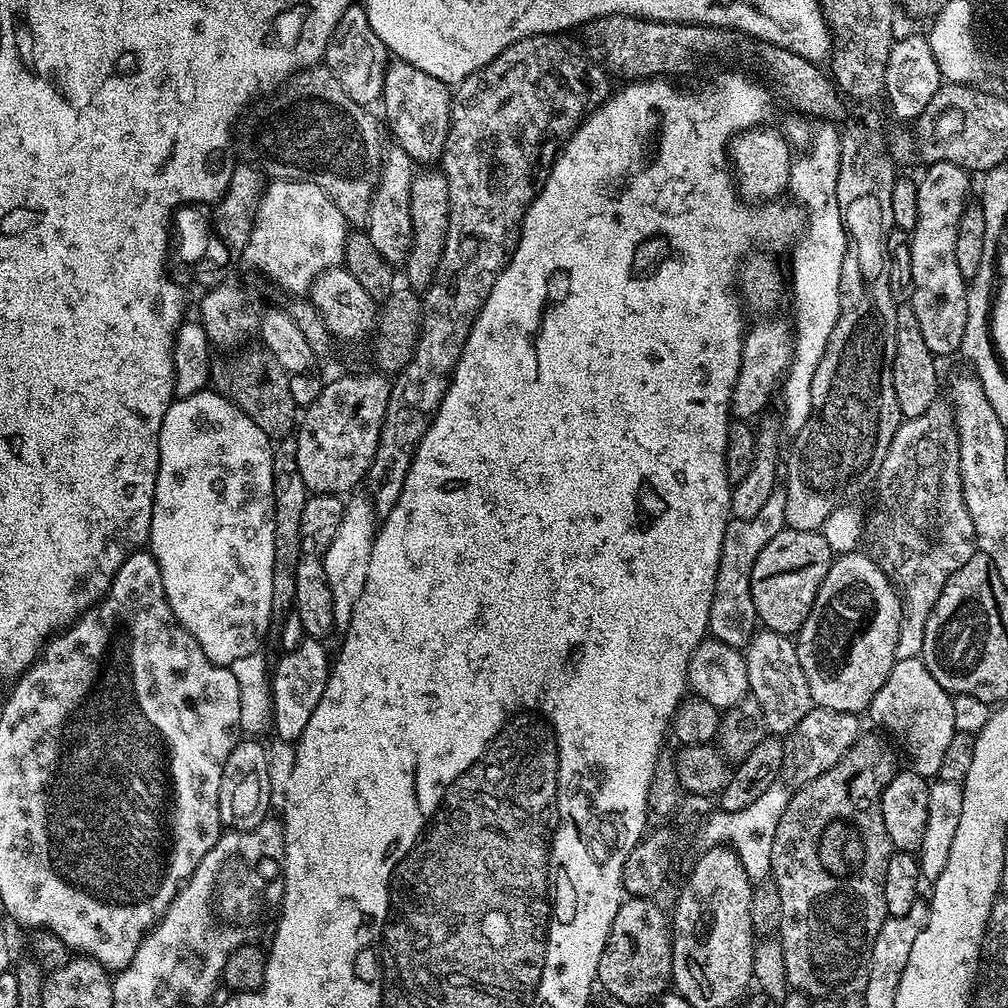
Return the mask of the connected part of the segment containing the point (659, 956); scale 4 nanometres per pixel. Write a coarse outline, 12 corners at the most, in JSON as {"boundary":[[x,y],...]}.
{"boundary":[[643,896],[614,914],[596,979],[647,1005],[672,984],[672,926]]}

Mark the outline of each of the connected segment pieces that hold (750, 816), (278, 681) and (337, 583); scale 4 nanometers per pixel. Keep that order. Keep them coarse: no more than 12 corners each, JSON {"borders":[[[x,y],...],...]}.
{"borders":[[[776,779],[742,810],[715,809],[702,850],[725,842],[749,879],[771,873],[774,833],[791,787]],[[306,638],[271,669],[271,727],[299,740],[330,675]],[[347,497],[324,555],[336,628],[347,630],[366,586],[378,513]]]}

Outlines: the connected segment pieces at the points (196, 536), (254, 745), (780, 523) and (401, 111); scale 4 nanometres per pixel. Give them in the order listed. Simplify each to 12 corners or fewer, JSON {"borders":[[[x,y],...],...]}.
{"borders":[[[215,390],[162,418],[148,544],[210,662],[274,617],[273,441]],[[241,739],[222,766],[221,825],[254,830],[274,803],[268,749]],[[786,494],[729,519],[710,602],[711,639],[744,650],[758,631],[750,578],[786,526]],[[393,59],[384,116],[412,161],[443,157],[449,85]]]}

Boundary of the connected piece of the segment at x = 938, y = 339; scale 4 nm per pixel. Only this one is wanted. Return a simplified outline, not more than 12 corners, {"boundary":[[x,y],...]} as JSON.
{"boundary":[[925,167],[910,233],[910,301],[933,356],[966,334],[954,259],[967,168]]}

